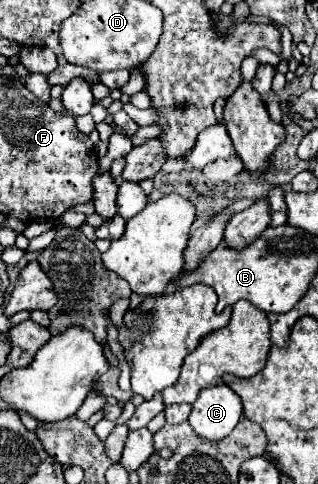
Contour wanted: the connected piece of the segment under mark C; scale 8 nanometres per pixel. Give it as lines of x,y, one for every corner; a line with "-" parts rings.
226,384
204,388
192,404
188,418
196,434
208,440
226,438
242,416
242,402

